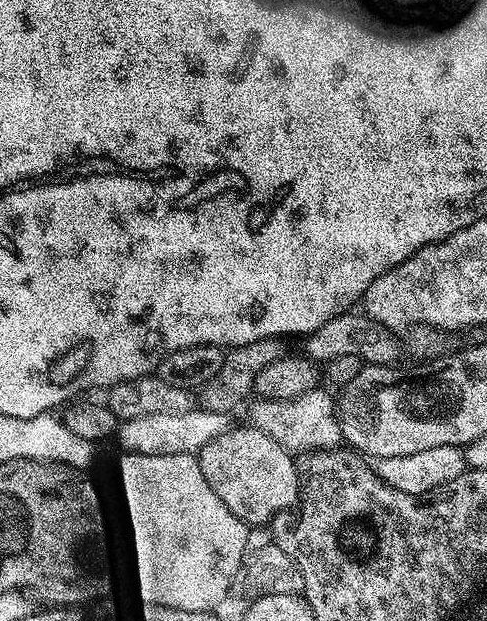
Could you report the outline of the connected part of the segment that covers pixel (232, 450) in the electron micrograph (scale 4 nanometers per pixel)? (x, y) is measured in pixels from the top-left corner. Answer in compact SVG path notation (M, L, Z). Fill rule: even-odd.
M231 426L229 431L220 433L202 450L196 458L202 466L208 485L228 505L233 515L247 525L266 523L273 515L295 506L300 499L300 484L296 459L291 452L285 451L268 433L258 427Z

